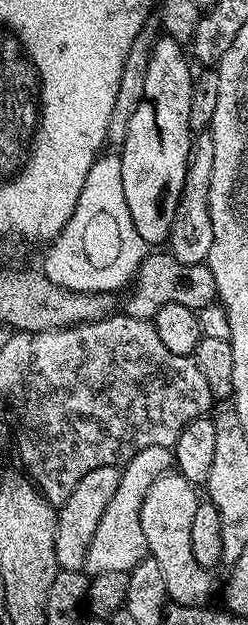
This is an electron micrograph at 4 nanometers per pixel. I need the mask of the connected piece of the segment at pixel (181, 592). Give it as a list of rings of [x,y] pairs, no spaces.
[[[178,472],[162,474],[149,486],[142,500],[139,523],[145,535],[150,557],[157,560],[164,573],[168,597],[178,605],[206,603],[213,592],[212,574],[206,567],[196,562],[190,539],[194,513],[199,507],[200,497],[191,483]]]

